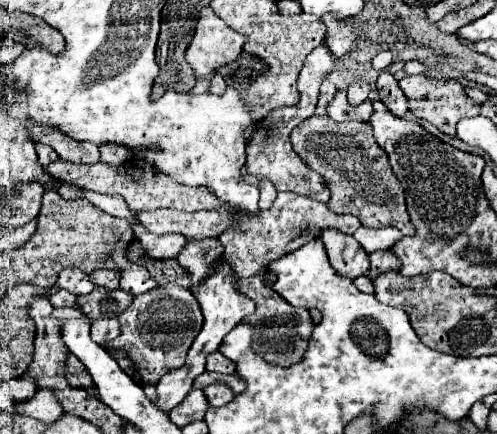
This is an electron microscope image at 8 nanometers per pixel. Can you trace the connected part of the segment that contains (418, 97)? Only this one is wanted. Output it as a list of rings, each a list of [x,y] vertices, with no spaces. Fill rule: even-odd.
[[[414,75],[404,77],[400,83],[400,89],[408,97],[409,110],[418,118],[432,123],[442,133],[456,137],[456,123],[466,117],[480,115],[480,103],[474,103],[466,91],[464,85],[458,79],[444,79],[444,77],[426,77],[426,75]]]

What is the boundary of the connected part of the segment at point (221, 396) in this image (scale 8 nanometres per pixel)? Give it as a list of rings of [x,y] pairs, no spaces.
[[[222,383],[212,385],[212,395],[206,395],[210,407],[222,407],[234,399],[234,391],[230,387],[224,387]]]

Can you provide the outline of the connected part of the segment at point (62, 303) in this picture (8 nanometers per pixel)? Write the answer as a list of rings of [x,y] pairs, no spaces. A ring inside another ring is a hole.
[[[60,289],[56,295],[50,295],[50,303],[52,307],[76,307],[76,295]]]

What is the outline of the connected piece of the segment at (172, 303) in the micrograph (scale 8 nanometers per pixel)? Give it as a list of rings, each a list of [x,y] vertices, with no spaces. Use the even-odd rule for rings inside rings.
[[[176,283],[154,287],[142,295],[136,295],[132,305],[118,319],[122,333],[102,347],[116,359],[122,371],[142,387],[156,385],[164,375],[164,369],[178,369],[184,365],[186,353],[204,323],[200,303],[192,291]]]

